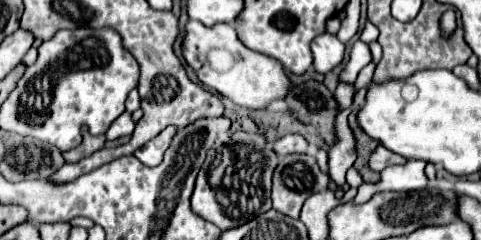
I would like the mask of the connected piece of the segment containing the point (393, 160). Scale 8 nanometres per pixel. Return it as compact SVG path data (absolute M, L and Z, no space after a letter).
M378 145L376 151L372 153L368 165L370 165L374 171L382 171L382 169L386 169L386 167L390 167L390 165L402 165L402 163L406 163L404 157L400 157L400 155L396 155L396 153L392 153L390 149Z

